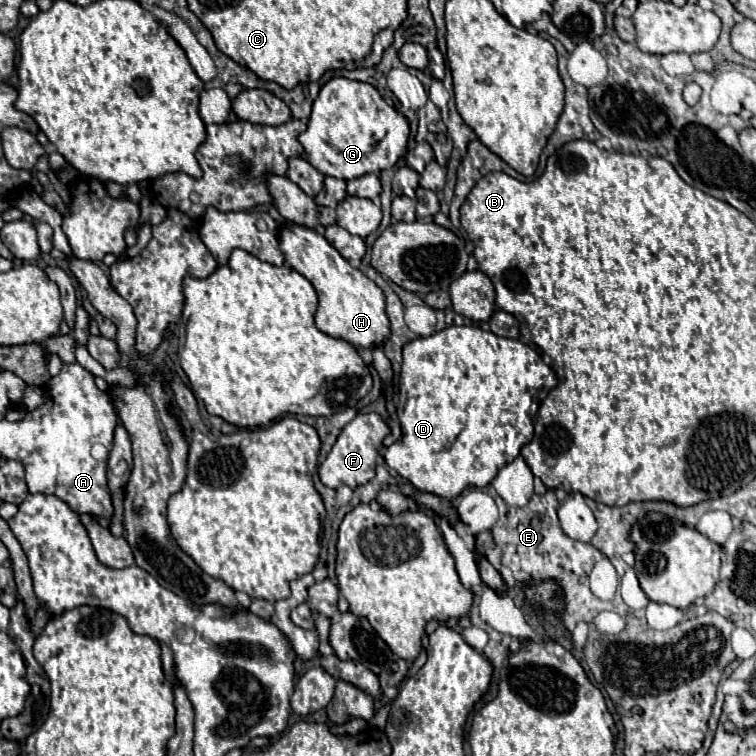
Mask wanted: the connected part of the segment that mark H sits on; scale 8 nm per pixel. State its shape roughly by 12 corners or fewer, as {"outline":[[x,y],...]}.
{"outline":[[283,225],[317,291],[319,331],[357,351],[389,339],[383,291],[321,233]]}

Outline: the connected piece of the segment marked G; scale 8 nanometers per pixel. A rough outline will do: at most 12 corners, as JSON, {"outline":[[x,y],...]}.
{"outline":[[323,85],[305,159],[343,181],[391,169],[407,119],[373,85]]}

